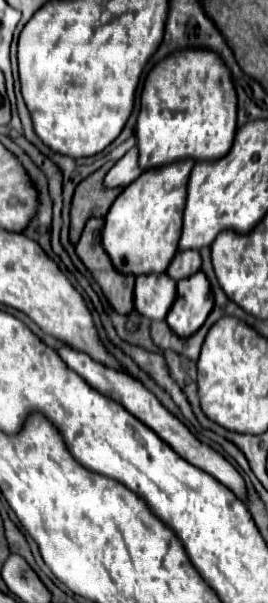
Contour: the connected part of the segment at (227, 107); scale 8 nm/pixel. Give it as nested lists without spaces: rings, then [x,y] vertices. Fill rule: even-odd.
[[[176,50],[160,60],[146,76],[140,106],[136,138],[142,170],[186,158],[218,160],[232,148],[238,108],[236,88],[230,68],[212,50]]]

